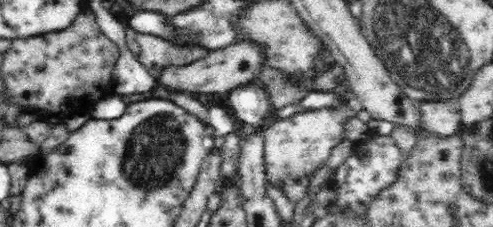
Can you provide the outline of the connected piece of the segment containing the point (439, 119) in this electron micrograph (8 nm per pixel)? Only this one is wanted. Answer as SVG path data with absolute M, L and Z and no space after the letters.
M422 101L419 105L420 123L429 132L440 137L453 136L461 132L463 124L455 101Z

